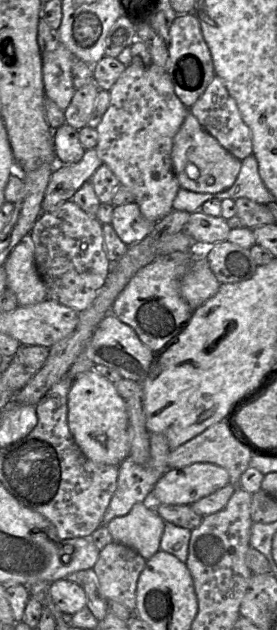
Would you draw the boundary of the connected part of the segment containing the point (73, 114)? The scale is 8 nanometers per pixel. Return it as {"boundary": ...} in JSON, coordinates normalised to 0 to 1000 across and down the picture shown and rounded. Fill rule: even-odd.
{"boundary":[[[343,129],[274,141],[253,165],[231,175],[235,195],[274,206],[310,200],[336,176],[357,143]]]}

